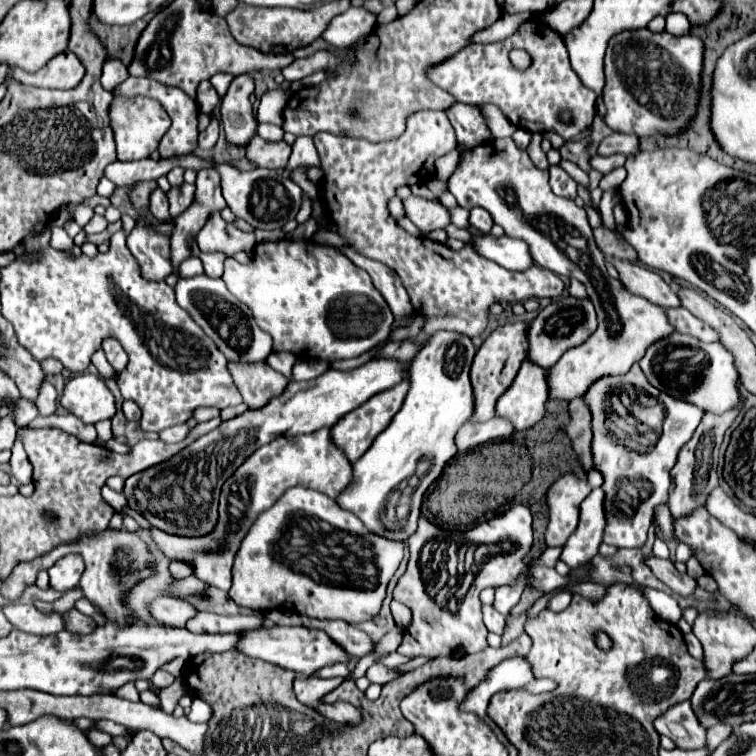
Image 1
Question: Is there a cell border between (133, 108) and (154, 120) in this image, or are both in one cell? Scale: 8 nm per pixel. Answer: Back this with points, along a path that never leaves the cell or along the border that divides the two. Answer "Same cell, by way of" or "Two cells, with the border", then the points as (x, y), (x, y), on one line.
Same cell, by way of (151, 127)

